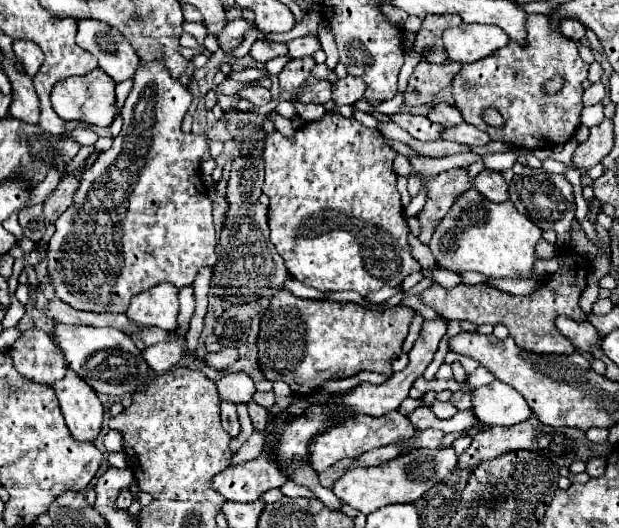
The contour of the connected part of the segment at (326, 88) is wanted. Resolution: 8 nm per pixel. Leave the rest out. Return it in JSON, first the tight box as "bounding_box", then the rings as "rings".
{"bounding_box":[298,80,334,112],"rings":[[[320,80],[320,82],[308,84],[298,96],[298,102],[302,102],[302,104],[310,104],[310,102],[324,104],[326,111],[329,112],[334,109],[334,101],[330,96],[332,96],[332,84],[328,80]]]}

